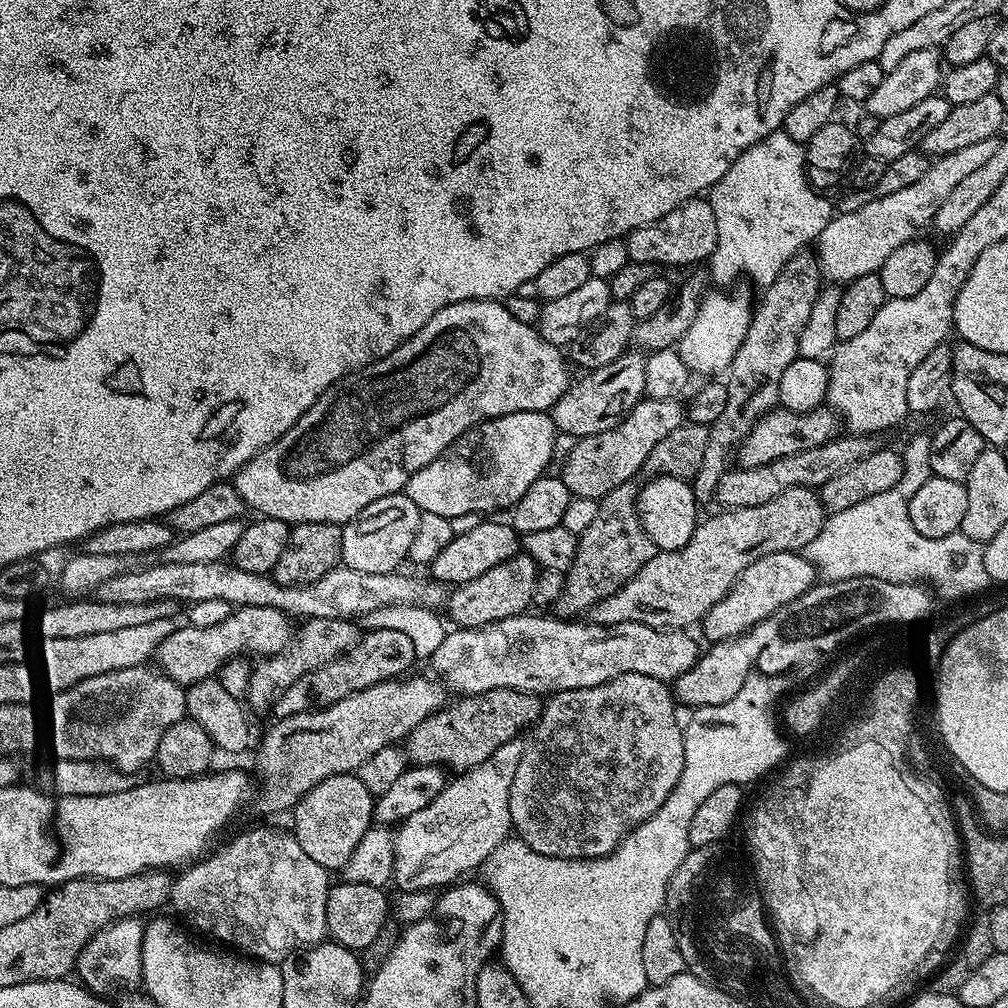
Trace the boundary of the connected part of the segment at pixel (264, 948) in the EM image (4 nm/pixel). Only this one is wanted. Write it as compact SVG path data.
M252 828L230 841L221 852L214 852L185 867L172 881L170 908L177 912L175 915L181 921L189 920L198 931L221 940L224 943L221 945L245 957L275 965L283 962L289 954L319 944L328 936L326 898L330 887L329 869L318 866L314 858L307 856L291 831Z

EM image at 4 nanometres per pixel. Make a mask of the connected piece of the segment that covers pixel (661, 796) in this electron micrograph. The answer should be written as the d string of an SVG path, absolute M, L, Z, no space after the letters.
M622 674L610 682L602 682L598 686L586 686L578 690L566 690L547 697L543 705L540 719L524 740L522 759L518 761L518 770L514 773L514 782L510 782L510 818L515 835L532 852L550 858L566 858L567 860L592 860L596 856L609 856L620 843L633 832L646 818L653 816L666 802L670 790L678 786L678 778L682 778L684 765L684 730L682 720L676 717L678 705L673 697L672 689L665 681L650 678L646 674Z

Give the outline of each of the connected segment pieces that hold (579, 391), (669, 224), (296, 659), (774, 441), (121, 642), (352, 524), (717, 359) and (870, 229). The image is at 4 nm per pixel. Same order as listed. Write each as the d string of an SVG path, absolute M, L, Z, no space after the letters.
M629 350L620 356L610 366L593 368L580 381L569 383L568 389L558 398L556 405L550 409L550 415L557 433L565 432L577 438L590 434L602 434L602 430L610 430L623 416L634 410L638 401L645 399L644 387L646 386L646 359L639 351Z
M707 199L687 200L682 206L670 210L662 218L629 232L628 258L634 264L659 264L683 269L685 266L700 266L711 261L718 242L718 222L714 222L714 210Z
M314 618L304 620L301 625L286 647L273 656L261 659L257 663L260 665L256 664L251 669L246 704L253 713L271 713L278 698L282 698L282 694L286 694L286 690L290 690L290 686L302 678L302 674L310 674L310 670L318 670L331 660L346 655L362 635L361 629L356 629L357 625L353 621L342 618Z
M777 406L764 413L746 434L738 449L738 464L742 468L762 466L766 462L774 462L774 458L782 458L786 454L798 454L802 450L810 450L814 446L822 446L835 440L841 431L842 421L831 408L821 406L814 412L791 412L789 408Z
M159 620L146 626L130 626L130 630L114 630L114 634L86 634L86 638L54 638L44 640L40 648L40 668L44 671L44 684L49 693L67 692L75 684L94 678L98 674L119 668L135 668L153 655L168 637L168 620Z
M403 494L370 502L366 510L343 525L341 561L354 570L366 570L366 574L397 571L401 567L400 563L408 560L410 542L414 540L414 530L418 530L420 514L420 508Z
M709 291L700 303L698 314L694 318L694 326L686 330L680 340L678 351L682 362L686 362L689 373L701 372L704 378L712 378L720 372L727 373L728 367L736 356L736 351L742 346L748 330L750 319L750 304L744 296L731 296L728 292Z
M991 136L983 142L973 142L954 154L937 156L918 182L910 182L910 186L902 186L902 190L886 194L886 198L874 198L874 202L866 202L862 210L833 215L814 244L821 273L827 279L829 276L832 282L847 282L862 278L862 274L879 273L886 258L890 258L898 246L917 239L923 233L920 231L935 221L938 206L950 198L950 190L954 190L954 186L958 186L958 182L962 182L962 178L967 178L973 170L979 170L988 159L994 158L999 145L1000 140Z

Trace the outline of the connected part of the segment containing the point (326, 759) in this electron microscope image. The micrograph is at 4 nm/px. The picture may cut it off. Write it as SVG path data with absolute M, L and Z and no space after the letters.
M412 676L383 680L366 690L358 690L342 702L334 702L325 708L316 708L312 712L303 712L293 716L279 717L261 735L258 747L255 749L256 768L260 771L258 776L258 791L254 796L254 805L260 812L284 812L296 807L296 803L302 799L318 782L330 778L334 774L346 774L347 772L359 773L362 762L366 758L378 754L378 750L390 748L407 741L411 734L426 718L430 718L433 712L445 707L446 689L443 684L435 679L427 680L424 676Z

